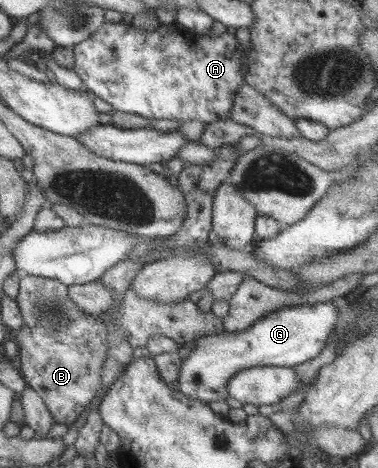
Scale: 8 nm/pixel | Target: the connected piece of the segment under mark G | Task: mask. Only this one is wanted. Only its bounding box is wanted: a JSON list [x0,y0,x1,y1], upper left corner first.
[177,299,342,402]

